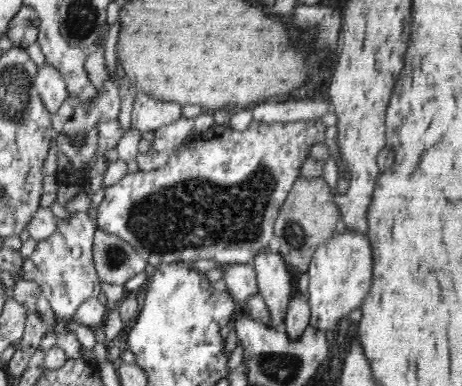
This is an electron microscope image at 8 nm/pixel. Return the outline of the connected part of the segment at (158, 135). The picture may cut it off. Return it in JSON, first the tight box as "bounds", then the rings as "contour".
{"bounds":[141,117,195,154],"contour":[[[181,117],[169,126],[158,128],[155,131],[153,141],[143,146],[141,153],[147,152],[149,149],[155,149],[156,152],[163,152],[164,154],[173,153],[173,150],[191,132],[195,124],[193,120],[194,118]]]}

